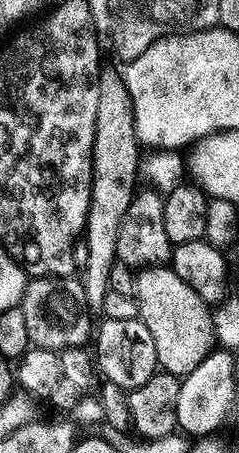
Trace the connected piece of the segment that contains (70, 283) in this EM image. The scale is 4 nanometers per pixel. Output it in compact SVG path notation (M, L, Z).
M35 277L30 279L21 302L28 339L35 349L61 351L77 345L85 346L92 337L92 316L81 280L69 277Z

